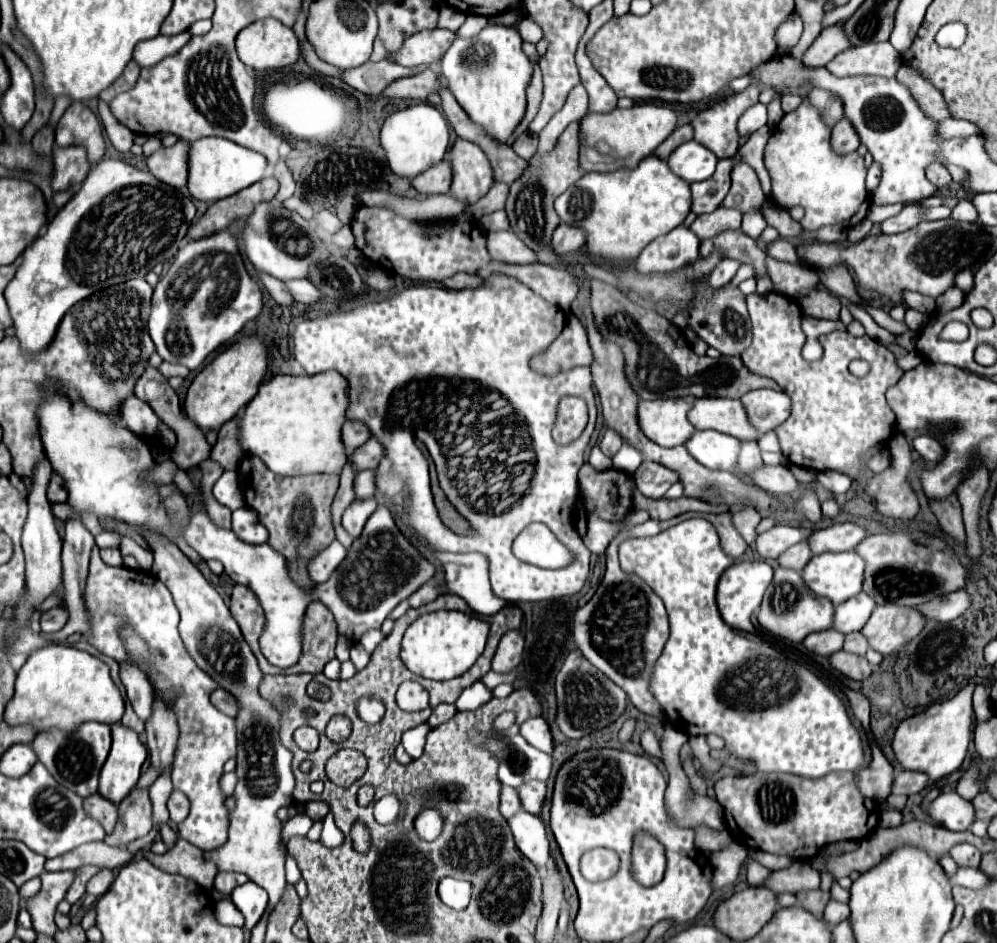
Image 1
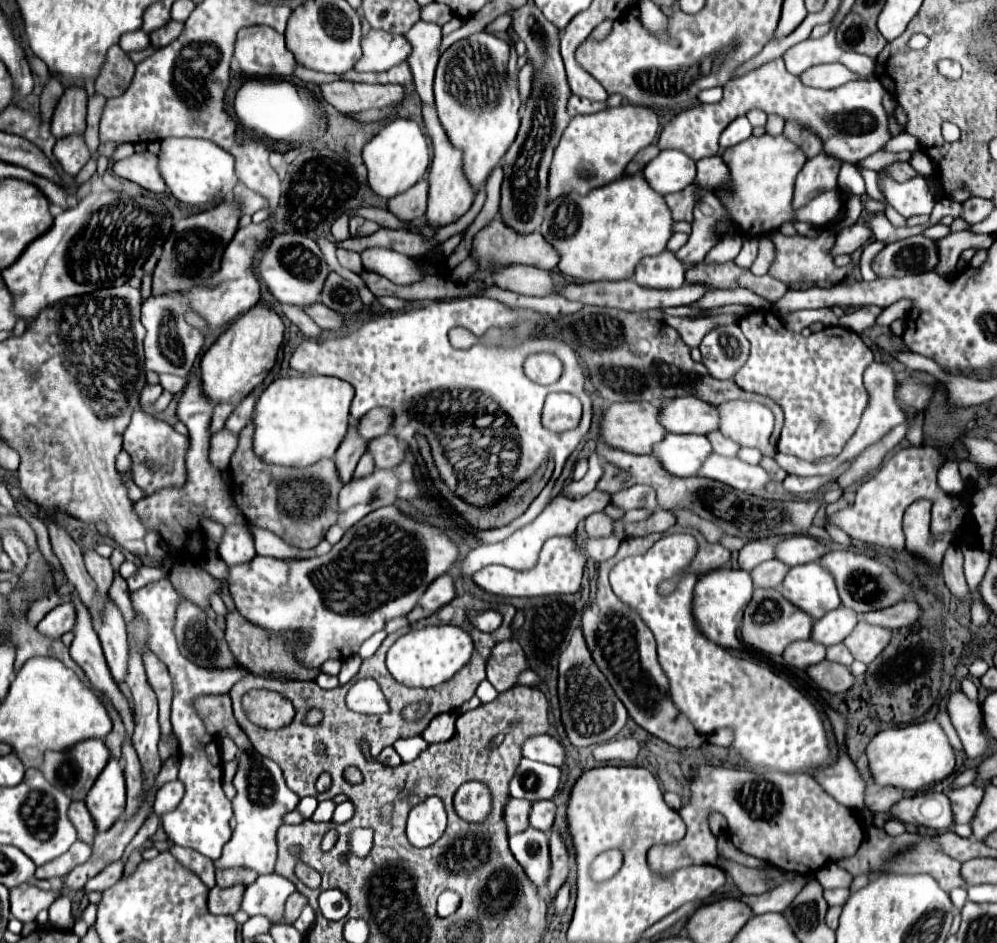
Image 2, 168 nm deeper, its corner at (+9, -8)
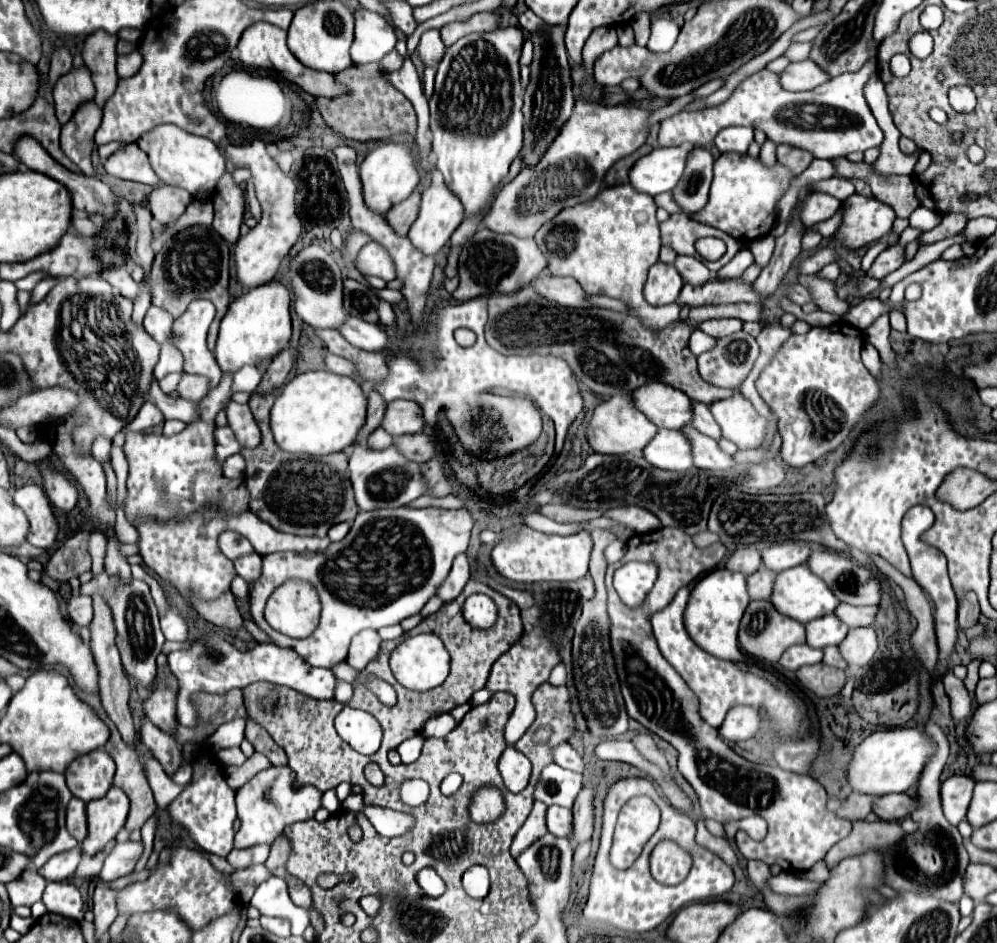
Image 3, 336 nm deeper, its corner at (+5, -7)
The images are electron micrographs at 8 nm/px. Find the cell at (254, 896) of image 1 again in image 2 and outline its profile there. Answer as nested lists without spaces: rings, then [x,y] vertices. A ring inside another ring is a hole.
[[[263,874],[251,886],[247,886],[241,910],[249,916],[266,916],[272,923],[285,920],[283,906],[289,894],[295,892],[295,884],[279,874]]]

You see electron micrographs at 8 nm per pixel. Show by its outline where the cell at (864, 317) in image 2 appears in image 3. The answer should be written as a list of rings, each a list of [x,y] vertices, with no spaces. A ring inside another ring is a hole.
[[[959,233],[959,235],[955,235],[955,237],[949,237],[949,239],[943,239],[943,241],[931,243],[931,245],[923,245],[911,261],[907,261],[903,267],[899,267],[899,269],[897,269],[897,271],[893,271],[891,275],[883,277],[883,279],[881,279],[879,289],[875,289],[875,291],[873,291],[867,299],[879,299],[879,293],[881,293],[883,289],[893,287],[897,281],[901,281],[901,279],[903,279],[903,277],[907,277],[909,273],[919,271],[921,267],[925,267],[925,265],[929,265],[931,261],[939,259],[947,247],[951,247],[951,245],[963,245],[963,243],[965,243],[965,235],[963,235],[963,233]]]

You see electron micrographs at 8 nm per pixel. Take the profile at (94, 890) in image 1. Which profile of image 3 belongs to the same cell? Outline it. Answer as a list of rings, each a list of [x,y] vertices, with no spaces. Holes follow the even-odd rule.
[[[133,841],[117,843],[113,847],[113,851],[105,857],[99,879],[101,881],[115,881],[123,875],[129,875],[135,869],[135,863],[139,861],[141,853],[143,853],[141,843],[133,843]]]

